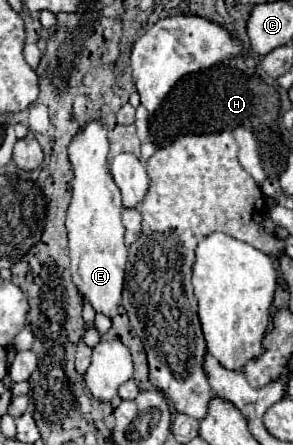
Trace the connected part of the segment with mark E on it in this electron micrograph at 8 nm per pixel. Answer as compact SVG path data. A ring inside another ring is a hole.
M89 122L69 144L69 160L73 164L75 180L73 200L67 210L67 232L73 284L97 314L113 318L121 302L127 246L123 244L125 228L121 224L121 192L109 174L107 152L107 130L99 122Z

